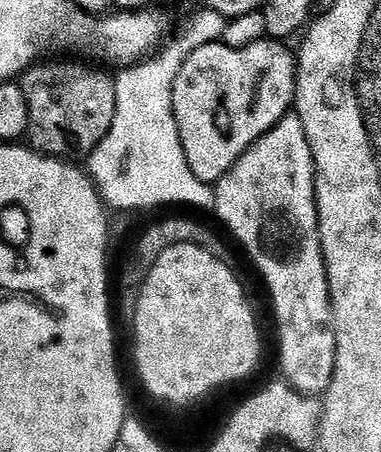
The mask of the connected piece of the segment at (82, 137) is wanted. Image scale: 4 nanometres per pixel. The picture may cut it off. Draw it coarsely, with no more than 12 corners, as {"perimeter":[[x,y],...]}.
{"perimeter":[[42,64],[21,83],[59,158],[90,157],[117,114],[116,77]]}

